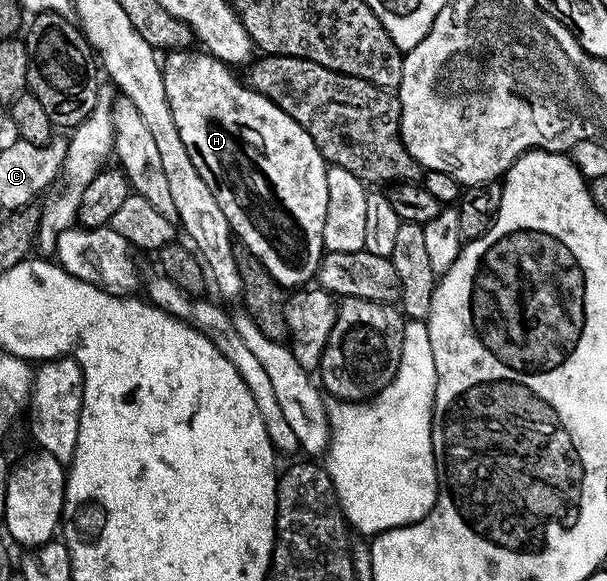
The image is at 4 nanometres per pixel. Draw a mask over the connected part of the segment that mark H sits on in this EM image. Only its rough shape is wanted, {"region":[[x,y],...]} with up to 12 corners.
{"region":[[207,51],[162,61],[174,127],[285,290],[326,252],[329,166]]}

